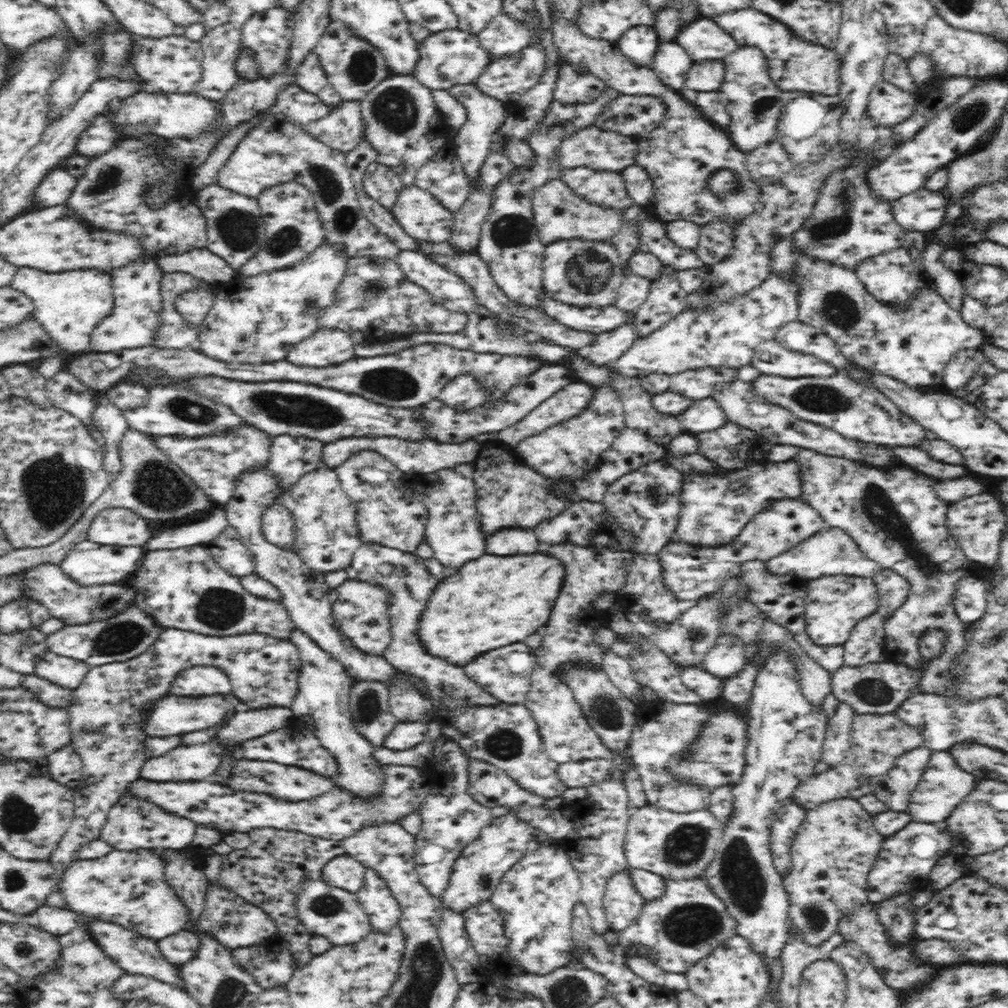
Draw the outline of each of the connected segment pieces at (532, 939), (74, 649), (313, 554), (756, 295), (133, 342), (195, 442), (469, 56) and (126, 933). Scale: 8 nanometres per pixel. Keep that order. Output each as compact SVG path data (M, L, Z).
M549 843L526 854L504 873L489 900L503 918L509 955L518 962L519 971L544 976L569 964L573 946L573 908L581 900L581 886L569 854L562 848L551 847Z
M132 604L118 616L110 616L106 620L96 620L86 624L64 624L54 634L46 635L45 640L50 652L97 667L101 664L130 660L142 654L150 644L154 644L160 632L162 628L156 626L156 621L136 604Z
M320 467L302 475L277 498L294 521L293 550L312 570L327 573L345 569L352 555L363 545L357 527L357 509L344 492L338 475L330 467Z
M776 275L768 277L748 294L736 296L718 308L683 310L662 328L636 339L620 358L612 362L611 368L629 378L654 373L672 376L708 367L737 370L751 364L753 350L758 344L774 339L781 326L798 321L798 298L800 291L793 280Z
M147 256L108 273L113 284L114 310L92 330L90 344L94 352L118 352L152 345L158 334L163 310L160 286L165 273L157 263L158 258Z
M245 423L236 430L212 432L212 436L160 436L155 442L156 446L168 455L170 462L198 484L210 499L222 506L233 497L237 478L243 472L267 466L271 440L272 436L268 433Z
M459 29L432 33L417 43L417 47L419 59L413 70L414 78L426 88L431 88L433 92L450 90L460 84L474 83L493 60L489 52L481 47L478 36Z
M96 919L96 922L92 922L88 926L88 932L92 938L96 940L96 944L104 950L106 956L110 956L112 960L125 972L130 974L146 975L162 982L176 985L177 988L185 990L182 977L179 975L176 965L168 962L160 952L158 944L154 940L148 940L148 938L138 938L136 932L132 930L126 930L118 924L110 924L110 922L102 922L102 920Z

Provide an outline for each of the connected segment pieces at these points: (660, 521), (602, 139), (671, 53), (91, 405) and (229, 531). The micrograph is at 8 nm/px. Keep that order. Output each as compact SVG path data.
M662 458L622 475L607 486L601 502L620 523L620 528L632 531L634 546L630 551L633 555L659 553L670 542L682 512L682 485L683 473Z
M596 125L578 129L568 137L561 138L558 150L562 168L584 166L598 170L620 171L635 163L638 154L637 141L633 136L623 135L610 130L602 130Z
M668 42L658 46L650 67L662 83L678 90L685 86L686 74L692 68L692 59L680 44Z
M58 372L48 378L45 396L55 407L70 412L78 417L85 425L92 423L92 414L96 408L96 396L86 388L78 378L66 372Z
M228 525L214 540L202 546L232 576L243 577L255 572L255 557L233 526Z

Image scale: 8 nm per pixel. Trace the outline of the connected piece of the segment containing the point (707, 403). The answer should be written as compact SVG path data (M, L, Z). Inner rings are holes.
M703 398L700 402L694 402L676 417L684 432L689 434L711 431L728 422L725 412L712 398Z

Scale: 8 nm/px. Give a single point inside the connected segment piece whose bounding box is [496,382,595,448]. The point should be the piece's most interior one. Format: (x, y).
(570, 402)

